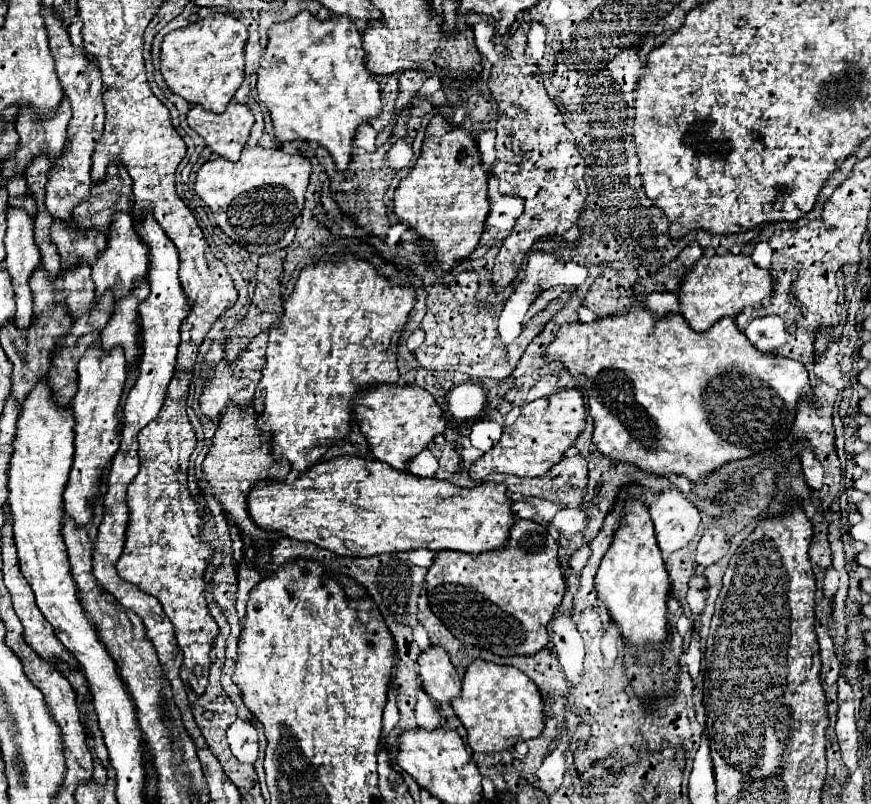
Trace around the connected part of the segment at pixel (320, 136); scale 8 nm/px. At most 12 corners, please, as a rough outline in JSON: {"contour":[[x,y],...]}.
{"contour":[[350,18],[276,22],[258,98],[280,142],[346,170],[380,114]]}

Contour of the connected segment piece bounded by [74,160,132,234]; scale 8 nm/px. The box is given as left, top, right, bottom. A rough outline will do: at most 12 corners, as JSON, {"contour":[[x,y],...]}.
{"contour":[[118,160],[74,208],[78,228],[108,234],[112,214],[128,212],[132,178]]}

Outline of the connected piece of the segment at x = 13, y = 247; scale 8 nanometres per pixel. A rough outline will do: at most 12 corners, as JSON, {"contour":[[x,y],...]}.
{"contour":[[8,206],[6,268],[16,324],[32,320],[28,280],[40,262],[32,216]]}

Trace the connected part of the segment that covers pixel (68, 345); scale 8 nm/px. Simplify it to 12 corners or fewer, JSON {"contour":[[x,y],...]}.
{"contour":[[114,296],[96,298],[86,316],[72,322],[48,382],[58,404],[76,394],[76,364],[100,340]]}

